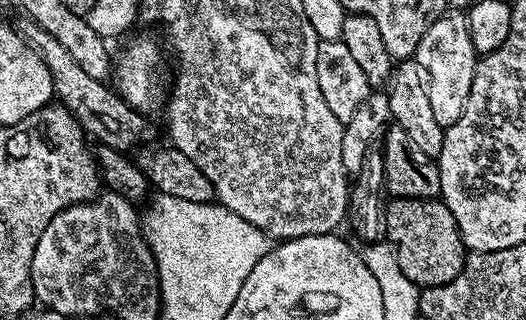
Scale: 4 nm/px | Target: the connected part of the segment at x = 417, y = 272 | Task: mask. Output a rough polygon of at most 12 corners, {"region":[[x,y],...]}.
{"region":[[443,200],[387,202],[386,237],[415,285],[462,271],[464,240]]}

